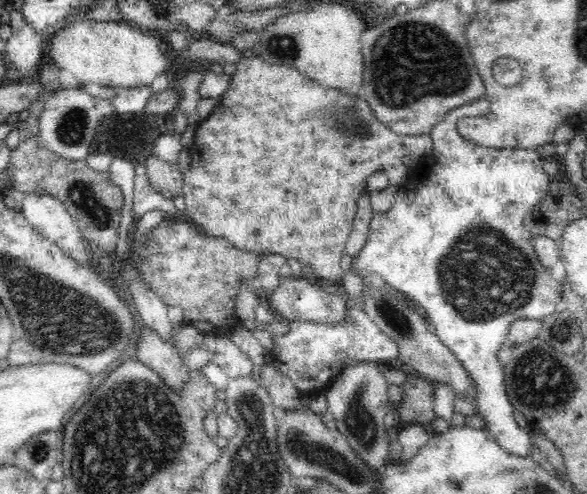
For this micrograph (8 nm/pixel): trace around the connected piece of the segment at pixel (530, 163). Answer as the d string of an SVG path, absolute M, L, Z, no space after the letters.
M480 96L477 100L469 104L463 104L463 106L458 106L447 112L445 118L440 120L439 124L431 130L430 138L432 139L433 145L431 152L428 155L424 155L422 159L417 162L415 167L409 168L410 176L407 183L404 187L395 190L396 196L393 206L385 212L373 213L371 215L367 240L361 252L352 259L351 272L355 271L357 275L365 279L373 274L379 275L383 278L384 283L393 286L395 291L399 290L399 292L403 292L403 294L417 302L419 306L422 306L427 322L435 326L435 334L441 339L441 343L451 349L455 358L463 363L463 367L467 369L467 373L469 373L469 376L473 379L475 391L477 391L478 412L486 423L485 428L487 431L493 435L495 442L499 444L505 452L510 455L517 455L525 458L530 456L532 441L529 438L528 428L520 428L513 418L512 414L514 408L507 396L504 385L504 366L499 362L497 352L499 352L499 348L501 348L504 343L508 343L507 330L509 330L509 326L511 326L513 320L519 320L519 318L540 320L561 308L561 286L553 279L551 270L545 268L539 260L539 257L537 257L537 253L535 253L535 249L533 249L533 243L531 243L532 234L527 232L524 225L527 212L533 210L535 204L537 204L543 196L547 194L547 190L549 190L549 176L543 171L544 159L540 155L537 155L537 151L535 150L489 148L483 145L477 145L463 138L458 132L459 119L483 116L489 112L489 109L489 99L485 96Z

